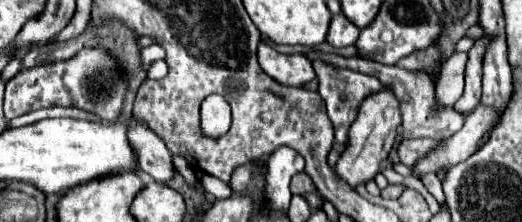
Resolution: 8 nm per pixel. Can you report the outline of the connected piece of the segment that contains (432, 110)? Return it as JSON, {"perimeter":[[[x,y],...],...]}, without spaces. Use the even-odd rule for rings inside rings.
{"perimeter":[[[309,52],[307,58],[309,60],[321,58],[321,60],[331,62],[335,66],[341,66],[341,68],[351,68],[351,70],[357,70],[357,72],[363,72],[363,74],[371,74],[377,80],[381,80],[385,86],[393,86],[397,98],[401,98],[401,102],[403,102],[401,104],[401,110],[403,110],[403,138],[423,138],[423,136],[427,136],[427,138],[447,140],[463,126],[463,120],[465,120],[463,114],[455,112],[453,108],[439,108],[435,104],[435,86],[433,86],[433,82],[429,82],[429,76],[423,74],[423,72],[409,72],[409,70],[403,70],[399,66],[385,66],[385,64],[371,62],[371,60],[359,60],[357,56],[343,58],[343,56],[335,56],[335,54]]]}

